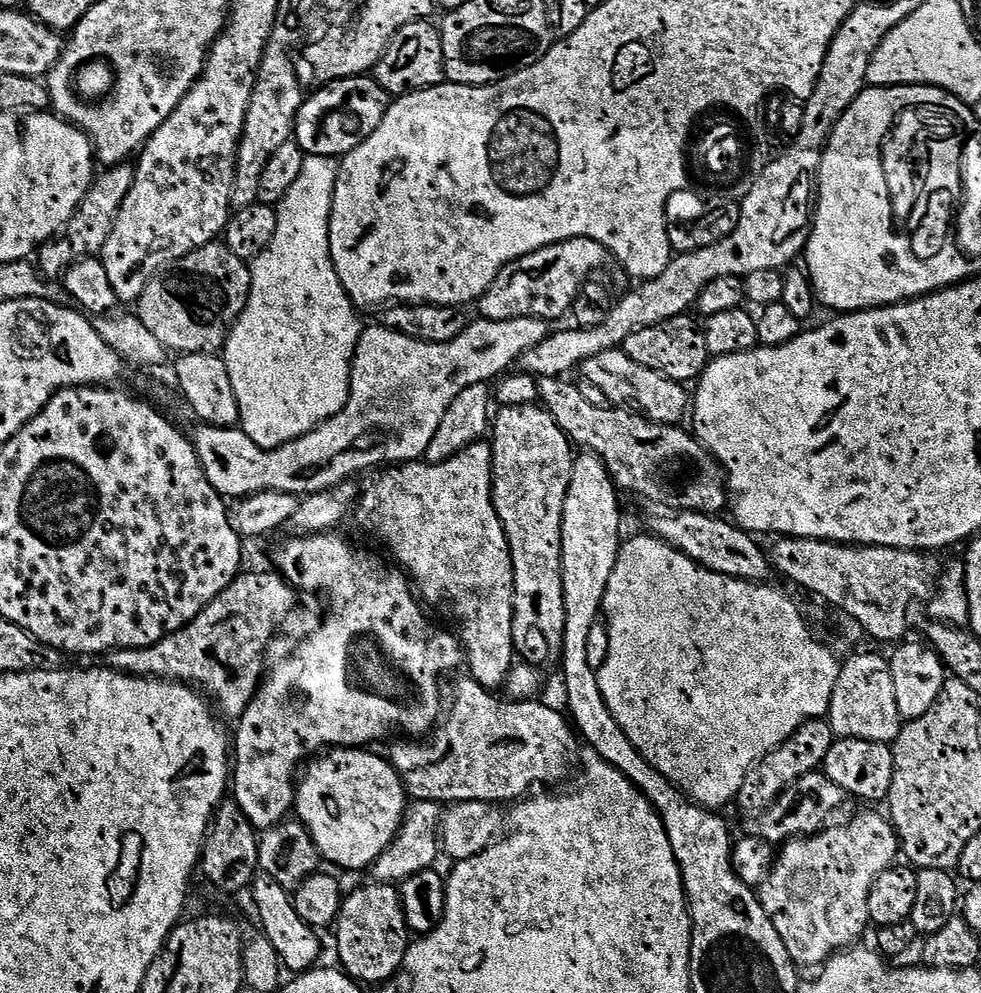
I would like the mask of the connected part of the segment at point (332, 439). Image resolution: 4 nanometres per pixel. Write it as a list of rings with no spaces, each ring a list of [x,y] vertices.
[[[537,316],[514,318],[506,322],[476,318],[462,334],[458,334],[458,338],[445,344],[415,340],[386,326],[365,327],[352,359],[348,404],[338,414],[334,414],[334,418],[277,448],[258,446],[239,426],[216,428],[213,424],[203,422],[195,425],[197,428],[190,432],[190,439],[210,486],[214,486],[220,496],[243,498],[256,492],[278,490],[303,498],[333,488],[346,479],[359,477],[359,472],[367,468],[379,469],[381,466],[399,466],[419,461],[427,453],[430,442],[434,442],[434,434],[438,426],[442,426],[442,418],[446,418],[450,402],[454,402],[462,390],[495,381],[501,374],[507,373],[520,356],[526,354],[526,350],[534,350],[534,346],[538,346],[538,342],[549,335],[549,321],[539,320]]]

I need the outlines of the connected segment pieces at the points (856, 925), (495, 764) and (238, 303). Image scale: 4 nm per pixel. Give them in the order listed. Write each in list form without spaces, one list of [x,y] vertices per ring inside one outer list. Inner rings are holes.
[[[883,811],[880,812],[860,812],[849,824],[840,824],[837,828],[828,826],[814,836],[787,841],[779,849],[770,874],[760,884],[758,895],[762,910],[766,910],[770,922],[774,922],[778,938],[786,942],[790,958],[801,969],[827,964],[836,953],[853,947],[859,941],[856,939],[863,934],[864,927],[869,927],[870,890],[878,874],[893,867],[902,852],[900,838],[892,827],[891,819]]]
[[[465,678],[456,684],[456,693],[452,696],[452,709],[447,709],[446,715],[443,717],[442,723],[427,738],[408,738],[403,742],[405,744],[396,744],[392,748],[392,756],[390,755],[390,763],[399,774],[401,782],[404,784],[404,791],[412,800],[432,800],[435,804],[441,806],[451,806],[461,804],[462,802],[470,802],[471,800],[481,800],[487,804],[499,805],[500,800],[519,801],[521,798],[527,797],[533,791],[535,784],[556,784],[559,780],[567,781],[573,775],[574,769],[578,764],[578,751],[576,752],[576,744],[578,745],[578,736],[574,731],[573,725],[570,723],[569,717],[563,711],[555,712],[548,704],[539,704],[539,699],[530,700],[511,700],[503,698],[499,700],[496,694],[489,689],[482,687],[476,680]]]
[[[213,242],[186,254],[182,259],[165,267],[152,277],[146,290],[138,301],[138,315],[146,322],[146,330],[162,342],[169,353],[183,354],[186,352],[219,353],[228,341],[228,334],[236,319],[244,312],[248,295],[252,289],[252,269],[238,254],[234,254],[223,242]]]

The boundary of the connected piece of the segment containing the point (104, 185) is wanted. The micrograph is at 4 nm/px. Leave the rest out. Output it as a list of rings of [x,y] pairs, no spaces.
[[[125,162],[109,167],[101,176],[99,173],[93,179],[92,187],[76,207],[76,212],[69,218],[63,232],[41,244],[38,249],[38,267],[45,277],[63,277],[66,269],[74,262],[99,257],[100,251],[106,246],[106,238],[110,238],[110,230],[114,230],[114,222],[124,205],[126,194],[130,194],[130,186],[135,177],[135,167]]]

